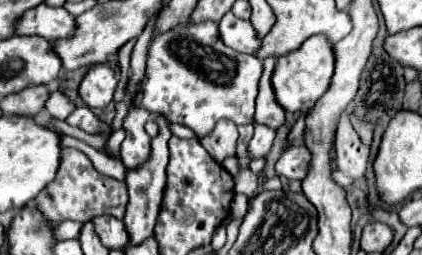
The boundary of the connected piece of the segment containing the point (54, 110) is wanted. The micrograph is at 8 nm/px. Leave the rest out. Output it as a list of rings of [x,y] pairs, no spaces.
[[[54,91],[46,103],[46,109],[52,117],[68,117],[76,109],[76,105],[68,101],[60,91]]]

